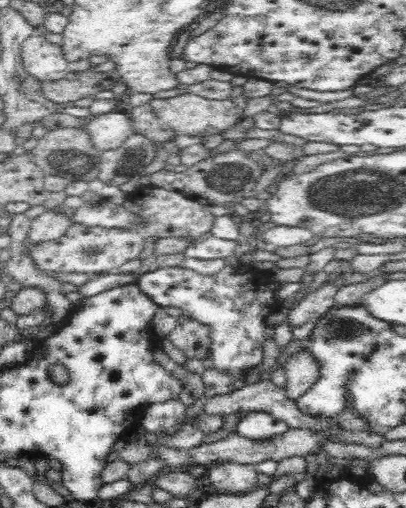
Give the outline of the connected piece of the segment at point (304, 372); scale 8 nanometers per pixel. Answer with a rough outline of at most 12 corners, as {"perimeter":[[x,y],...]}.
{"perimeter":[[300,349],[284,364],[288,399],[296,402],[319,376],[318,363]]}

